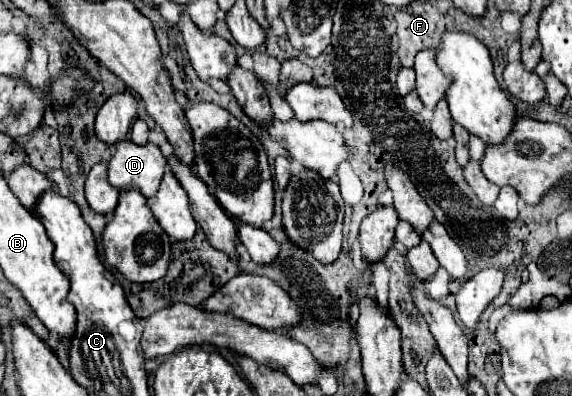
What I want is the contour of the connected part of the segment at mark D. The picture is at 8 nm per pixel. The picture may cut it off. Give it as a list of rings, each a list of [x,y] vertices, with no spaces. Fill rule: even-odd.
[[[120,141],[108,165],[108,179],[116,189],[140,187],[144,197],[152,197],[158,191],[166,165],[168,161],[160,147],[152,143],[134,145],[132,141]]]

